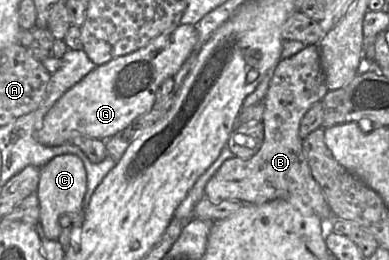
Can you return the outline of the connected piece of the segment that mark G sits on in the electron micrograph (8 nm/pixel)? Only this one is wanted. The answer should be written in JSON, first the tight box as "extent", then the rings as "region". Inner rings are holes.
{"extent":[34,24,198,146],"region":[[[180,24],[172,30],[156,36],[144,47],[96,66],[68,89],[48,110],[40,128],[34,134],[35,139],[45,146],[59,146],[69,143],[78,136],[107,140],[119,135],[134,119],[153,108],[159,87],[166,78],[172,77],[178,72],[193,51],[197,40],[198,33],[194,25]]]}

